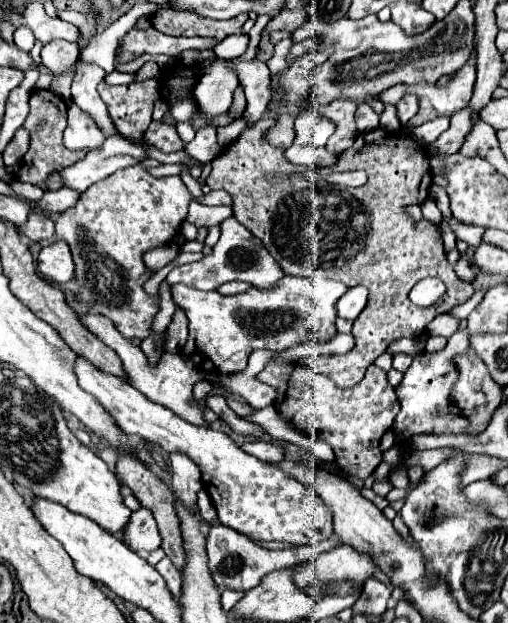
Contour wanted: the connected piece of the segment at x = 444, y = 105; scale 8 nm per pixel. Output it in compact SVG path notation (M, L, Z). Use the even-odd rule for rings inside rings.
M475 54L469 58L469 62L457 72L457 76L449 84L441 88L417 84L411 86L411 90L417 92L419 98L429 100L437 116L453 116L455 112L469 106L473 94L473 80L475 80Z

